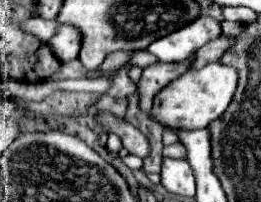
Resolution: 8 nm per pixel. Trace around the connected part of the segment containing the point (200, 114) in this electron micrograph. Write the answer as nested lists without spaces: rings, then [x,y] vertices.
[[[208,63],[200,71],[190,69],[182,73],[178,79],[168,83],[154,99],[150,119],[164,129],[172,131],[194,131],[194,129],[204,129],[208,127],[214,119],[218,119],[226,107],[232,101],[234,89],[236,89],[238,73],[234,67],[222,65],[222,63]]]

